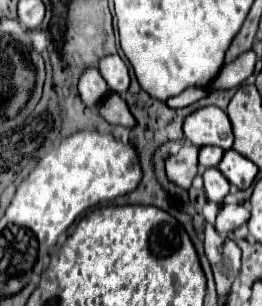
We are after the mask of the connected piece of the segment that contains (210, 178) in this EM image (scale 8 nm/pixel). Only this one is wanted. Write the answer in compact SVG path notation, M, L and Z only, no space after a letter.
M207 169L203 173L203 179L205 179L205 193L207 193L207 199L221 205L225 195L229 193L229 181L223 177L223 173L219 169Z

